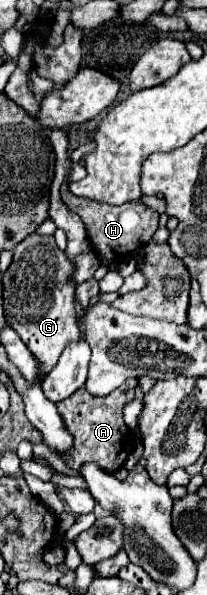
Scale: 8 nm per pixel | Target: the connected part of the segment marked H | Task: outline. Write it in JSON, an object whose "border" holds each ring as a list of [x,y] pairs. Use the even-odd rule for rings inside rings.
{"border":[[[69,183],[61,185],[61,199],[67,205],[67,209],[75,215],[79,215],[87,227],[87,235],[93,243],[93,249],[97,255],[103,255],[109,261],[115,261],[119,255],[129,255],[137,247],[143,247],[151,241],[153,233],[159,229],[159,215],[153,209],[147,209],[141,201],[127,201],[123,205],[105,205],[95,199],[77,197],[69,191]]]}

